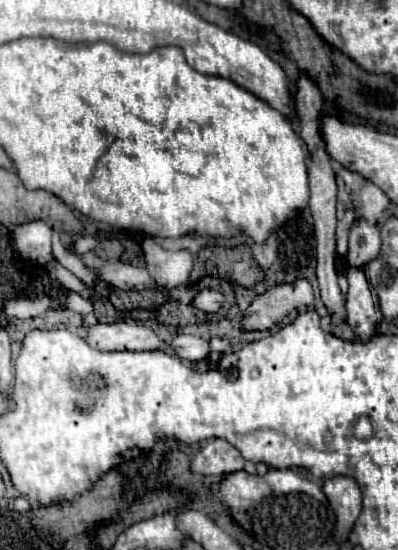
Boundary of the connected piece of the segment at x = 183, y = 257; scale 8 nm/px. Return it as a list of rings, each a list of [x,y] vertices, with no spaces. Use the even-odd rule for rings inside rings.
[[[145,242],[145,262],[147,270],[157,274],[157,282],[167,290],[185,284],[193,268],[193,256],[189,250],[165,250],[157,242]]]

